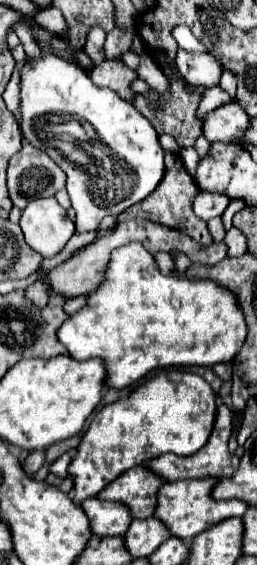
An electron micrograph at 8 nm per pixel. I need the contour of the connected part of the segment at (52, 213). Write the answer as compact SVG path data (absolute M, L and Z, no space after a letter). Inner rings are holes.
M39 198L29 202L21 214L19 226L23 228L25 242L43 258L51 258L61 252L75 234L73 222L55 198Z

